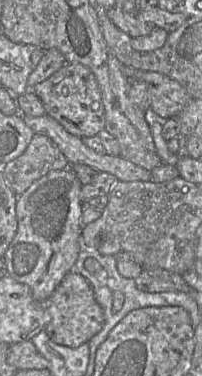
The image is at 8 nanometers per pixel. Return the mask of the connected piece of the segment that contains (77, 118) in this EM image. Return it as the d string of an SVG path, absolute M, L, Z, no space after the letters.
M66 63L47 80L37 84L33 92L42 101L46 114L55 119L69 133L80 138L97 136L105 129L105 110L96 77L86 66Z

